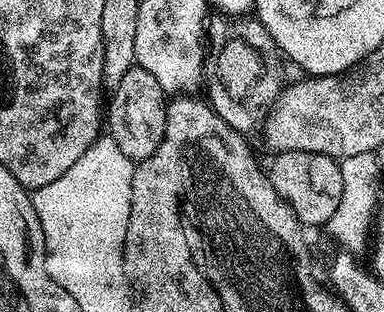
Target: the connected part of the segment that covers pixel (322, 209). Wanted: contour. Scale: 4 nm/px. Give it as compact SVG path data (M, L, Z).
M279 151L268 163L270 184L283 202L294 211L299 224L307 228L321 228L329 221L341 195L341 173L339 160L320 153L304 153L303 151Z

